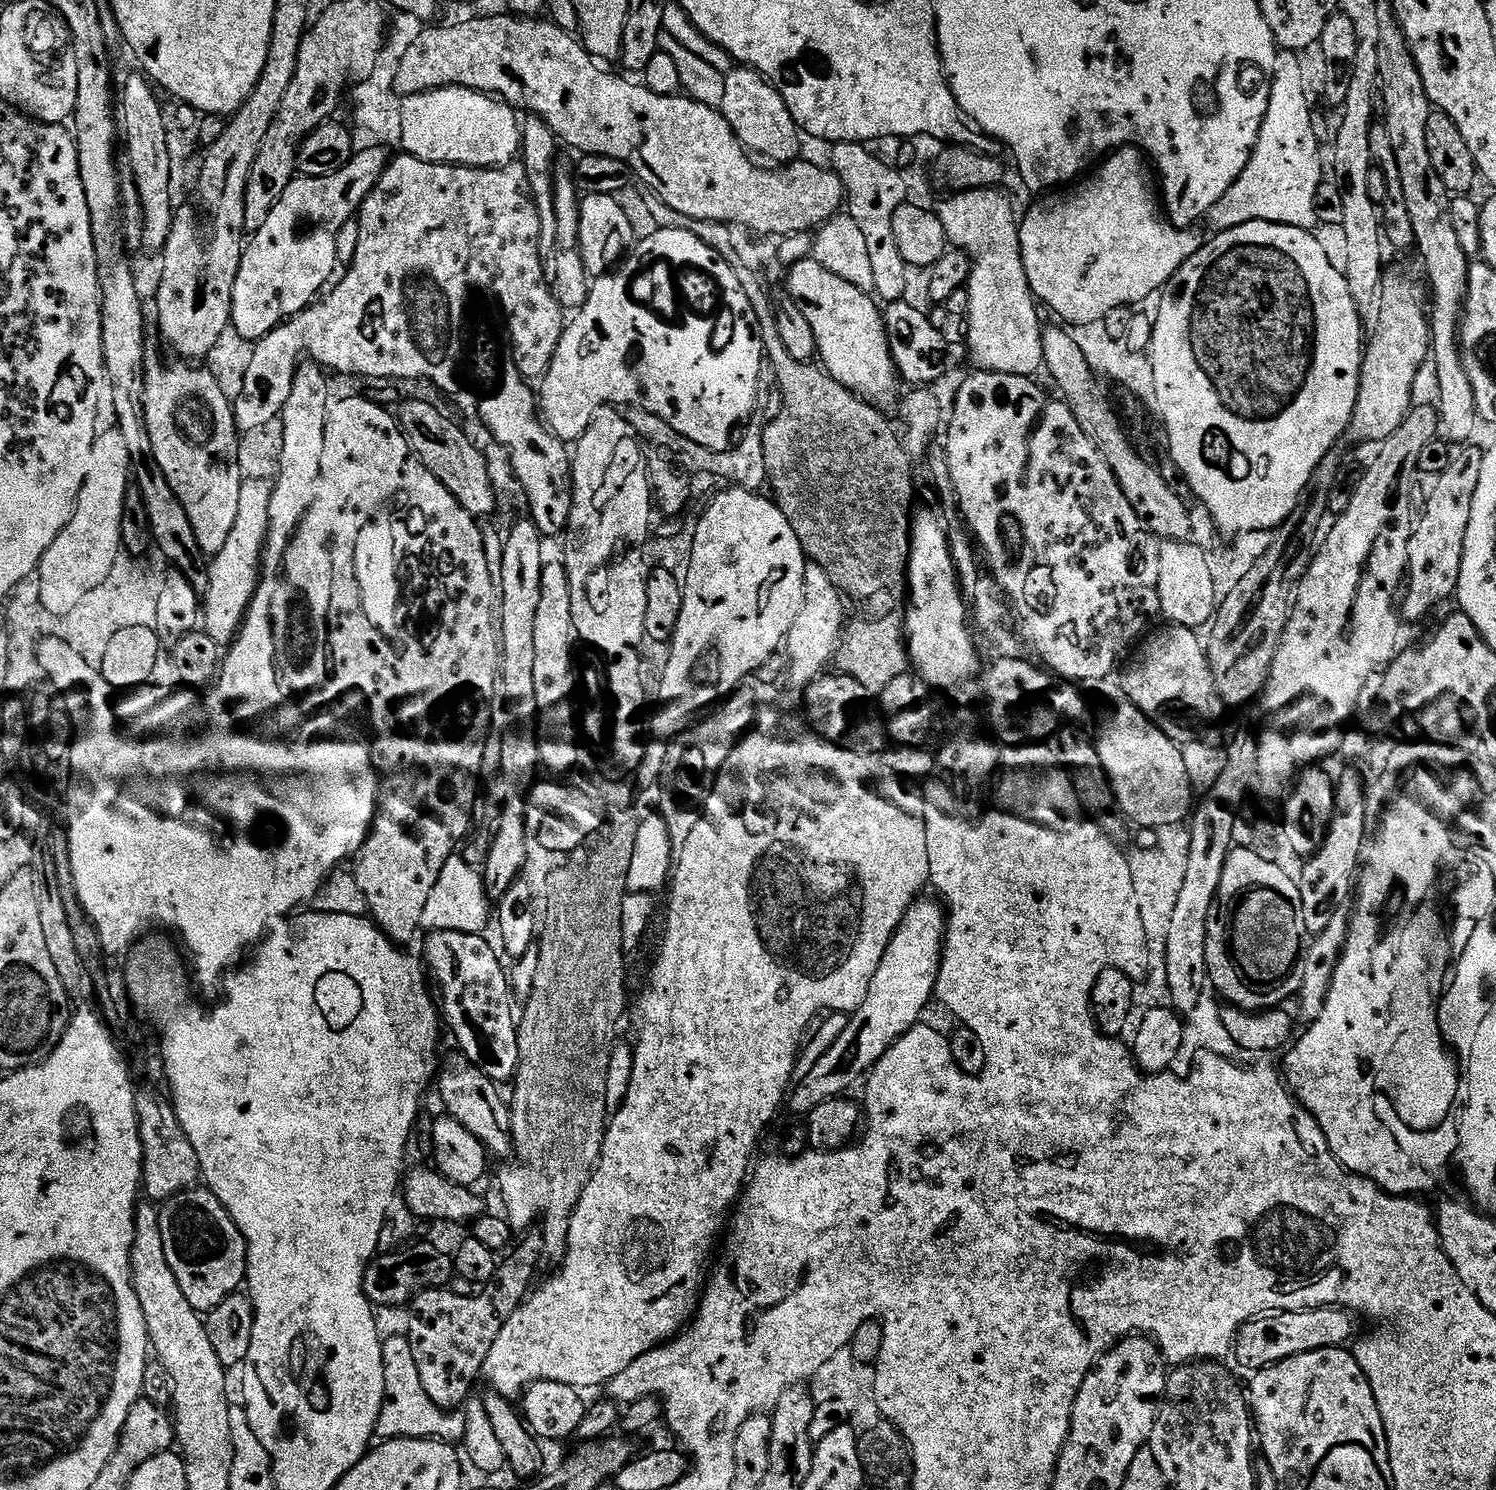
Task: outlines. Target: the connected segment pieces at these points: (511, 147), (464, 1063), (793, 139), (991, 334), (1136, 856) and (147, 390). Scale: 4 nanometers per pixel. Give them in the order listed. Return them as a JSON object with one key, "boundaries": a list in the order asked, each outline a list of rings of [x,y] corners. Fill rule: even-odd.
{"boundaries":[[[[435,88],[409,96],[402,103],[399,147],[419,160],[464,164],[467,168],[499,168],[517,159],[521,121],[509,105],[472,88]]],[[[465,1058],[452,1060],[439,1073],[440,1100],[444,1103],[443,1111],[454,1117],[474,1138],[483,1142],[485,1149],[493,1157],[511,1157],[514,1152],[512,1143],[512,1118],[509,1105],[500,1097],[498,1084],[492,1081],[478,1068]],[[496,1155],[496,1156],[495,1156]]],[[[747,66],[733,67],[725,75],[724,81],[726,94],[722,97],[719,111],[723,112],[726,122],[730,122],[734,134],[745,149],[757,157],[765,156],[773,160],[776,166],[795,161],[800,155],[799,140],[802,132],[796,127],[786,102],[780,97],[780,91],[769,84],[755,68]]],[[[990,187],[982,189],[970,189],[968,191],[959,191],[955,194],[949,195],[949,200],[944,200],[940,205],[934,208],[935,213],[939,216],[942,226],[945,228],[945,234],[947,236],[947,243],[951,245],[953,249],[962,251],[970,257],[972,261],[972,273],[968,275],[968,282],[966,285],[967,292],[969,294],[969,310],[966,317],[966,323],[968,323],[968,340],[966,339],[966,347],[970,353],[971,363],[976,363],[977,369],[986,372],[1001,372],[1002,374],[1014,374],[1015,376],[1026,376],[1029,378],[1035,377],[1036,371],[1041,371],[1044,368],[1044,355],[1042,354],[1042,334],[1044,328],[1042,323],[1040,324],[1040,312],[1038,307],[1038,301],[1032,294],[1032,288],[1028,284],[1026,278],[1026,270],[1024,269],[1024,263],[1022,262],[1022,254],[1020,253],[1020,226],[1018,223],[1018,212],[1012,209],[1012,200],[1006,193],[999,187]]],[[[1184,824],[1162,826],[1157,828],[1158,844],[1156,849],[1133,851],[1128,856],[1130,874],[1134,878],[1134,894],[1138,902],[1138,910],[1142,914],[1142,930],[1146,930],[1146,938],[1151,951],[1156,954],[1163,953],[1164,943],[1170,935],[1170,921],[1174,915],[1174,906],[1178,903],[1178,894],[1182,891],[1182,881],[1186,879],[1186,862],[1190,858],[1190,831]]],[[[149,351],[144,357],[144,421],[150,434],[150,446],[154,446],[154,458],[158,458],[158,466],[162,466],[162,474],[166,474],[166,482],[170,482],[170,490],[178,494],[178,502],[182,502],[182,510],[186,510],[186,518],[190,518],[190,526],[194,526],[194,538],[198,538],[198,546],[202,546],[204,555],[211,558],[226,546],[226,538],[230,538],[230,530],[234,530],[234,522],[238,518],[238,494],[242,490],[244,480],[239,466],[239,444],[241,437],[236,427],[234,404],[223,393],[222,386],[216,380],[216,373],[207,367],[197,366],[183,359],[173,359],[173,364],[163,360],[158,353]]]]}

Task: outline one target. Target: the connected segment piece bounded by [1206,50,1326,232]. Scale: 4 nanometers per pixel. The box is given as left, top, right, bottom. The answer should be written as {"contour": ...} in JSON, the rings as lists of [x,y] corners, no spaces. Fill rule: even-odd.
{"contour":[[[1287,50],[1276,53],[1276,61],[1270,69],[1272,84],[1267,85],[1266,114],[1250,162],[1246,170],[1242,170],[1239,179],[1232,183],[1230,190],[1226,190],[1226,194],[1222,194],[1222,198],[1218,198],[1215,206],[1208,211],[1207,223],[1212,223],[1216,232],[1225,232],[1234,226],[1242,226],[1255,220],[1309,230],[1317,227],[1314,198],[1318,194],[1318,186],[1325,179],[1326,164],[1325,161],[1324,164],[1320,161],[1320,144],[1316,141],[1316,128],[1312,125],[1312,112],[1308,109],[1308,92],[1304,89],[1304,68],[1300,65],[1300,59],[1297,53]]]}

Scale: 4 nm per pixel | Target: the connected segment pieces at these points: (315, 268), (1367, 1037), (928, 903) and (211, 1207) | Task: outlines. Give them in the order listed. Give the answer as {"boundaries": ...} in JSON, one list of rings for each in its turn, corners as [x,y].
{"boundaries":[[[[387,147],[361,148],[342,170],[329,176],[300,176],[286,186],[282,198],[274,202],[262,230],[251,233],[244,257],[238,266],[238,278],[232,287],[232,322],[242,338],[255,342],[261,340],[286,320],[291,320],[317,299],[320,287],[333,279],[332,271],[338,268],[335,256],[335,239],[338,230],[348,219],[355,217],[364,205],[364,199],[374,190],[390,159]]],[[[1472,774],[1454,777],[1445,788],[1434,777],[1428,776],[1421,782],[1420,792],[1428,799],[1428,804],[1434,811],[1431,812],[1422,801],[1415,800],[1412,796],[1397,795],[1387,805],[1379,821],[1380,833],[1373,844],[1371,841],[1362,864],[1362,871],[1358,876],[1358,891],[1354,896],[1356,909],[1351,909],[1350,912],[1348,941],[1344,943],[1344,951],[1340,953],[1338,966],[1332,971],[1332,981],[1328,983],[1328,996],[1324,999],[1324,1005],[1316,1021],[1301,1034],[1300,1041],[1298,1036],[1295,1043],[1287,1049],[1288,1057],[1284,1060],[1284,1068],[1282,1067],[1287,1087],[1318,1122],[1334,1158],[1338,1158],[1340,1165],[1356,1176],[1366,1177],[1371,1184],[1377,1184],[1389,1196],[1409,1198],[1420,1194],[1416,1192],[1426,1191],[1430,1187],[1430,1181],[1427,1172],[1410,1158],[1410,1154],[1406,1154],[1406,1150],[1402,1150],[1397,1141],[1388,1137],[1386,1126],[1375,1113],[1378,1097],[1376,1078],[1386,1054],[1393,1049],[1392,1039],[1396,1037],[1396,1032],[1401,1032],[1404,1024],[1410,1022],[1412,1012],[1420,1008],[1420,1000],[1428,1000],[1426,950],[1428,940],[1432,940],[1434,935],[1434,921],[1432,916],[1422,914],[1420,920],[1412,920],[1408,928],[1397,930],[1396,936],[1384,938],[1382,930],[1386,920],[1380,915],[1384,912],[1384,903],[1392,896],[1392,887],[1397,887],[1401,873],[1407,871],[1417,852],[1425,851],[1424,832],[1433,831],[1434,820],[1439,816],[1459,816],[1461,812],[1471,809],[1477,803],[1478,785],[1475,775]]],[[[917,899],[910,906],[910,910],[904,916],[882,962],[878,966],[878,974],[874,974],[874,982],[870,982],[870,990],[866,990],[866,1002],[858,1006],[856,1011],[847,1017],[848,1025],[836,1036],[836,1041],[817,1058],[812,1064],[812,1069],[799,1080],[791,1089],[790,1104],[797,1112],[797,1117],[807,1117],[818,1106],[822,1106],[824,1100],[834,1100],[845,1095],[847,1088],[852,1088],[863,1081],[864,1076],[871,1070],[872,1060],[880,1058],[880,1053],[889,1045],[898,1042],[902,1034],[906,1034],[911,1028],[921,1023],[920,1015],[928,1008],[928,1003],[933,1003],[936,994],[936,979],[940,969],[940,959],[944,953],[944,933],[946,931],[946,912],[935,899]]],[[[207,1186],[188,1188],[163,1201],[159,1210],[166,1262],[170,1262],[170,1270],[174,1270],[186,1302],[196,1312],[207,1314],[218,1302],[237,1295],[248,1275],[248,1244],[215,1194]]]]}

